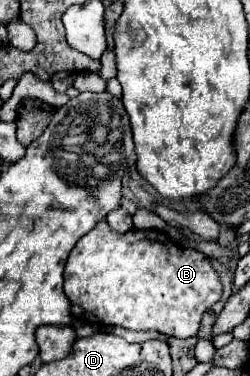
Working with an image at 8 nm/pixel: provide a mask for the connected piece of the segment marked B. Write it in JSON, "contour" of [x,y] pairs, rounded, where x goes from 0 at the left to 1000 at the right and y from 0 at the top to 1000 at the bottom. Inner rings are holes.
{"contour":[[[396,588],[348,625],[332,625],[332,636],[308,641],[308,657],[284,668],[276,705],[260,705],[252,774],[284,806],[284,838],[316,854],[484,864],[540,880],[620,875],[668,896],[756,902],[788,891],[812,832],[876,801],[892,763],[836,684],[804,668],[724,657],[644,614],[524,609],[508,620],[468,620],[444,614],[420,588]]]}

